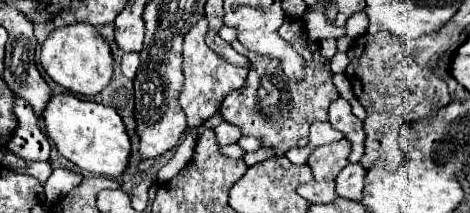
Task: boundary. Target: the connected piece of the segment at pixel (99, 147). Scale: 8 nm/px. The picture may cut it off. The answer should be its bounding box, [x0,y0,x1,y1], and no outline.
[43,95,131,179]

